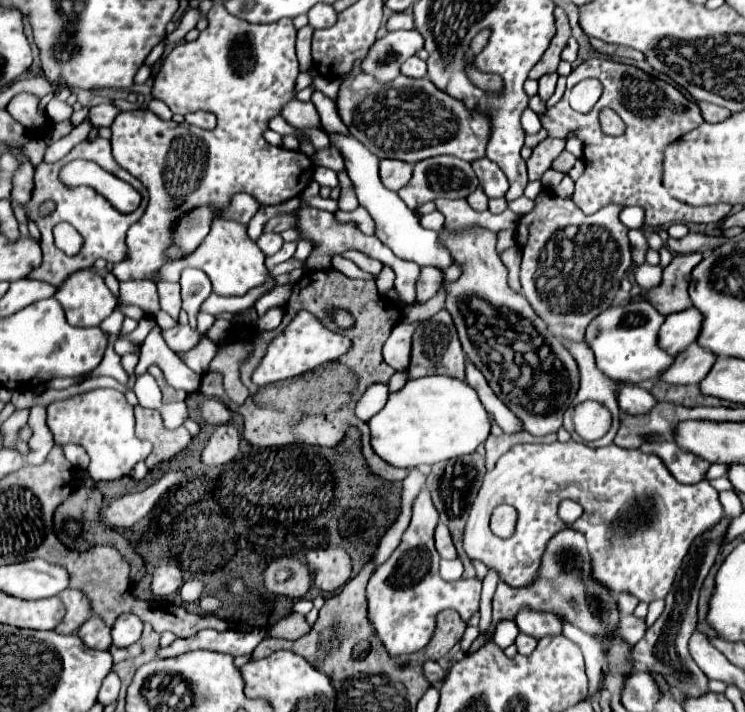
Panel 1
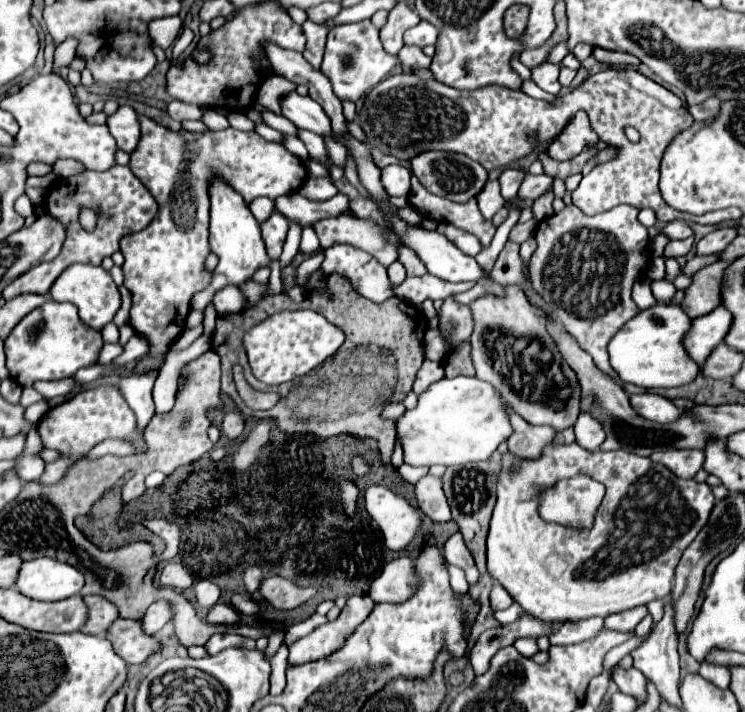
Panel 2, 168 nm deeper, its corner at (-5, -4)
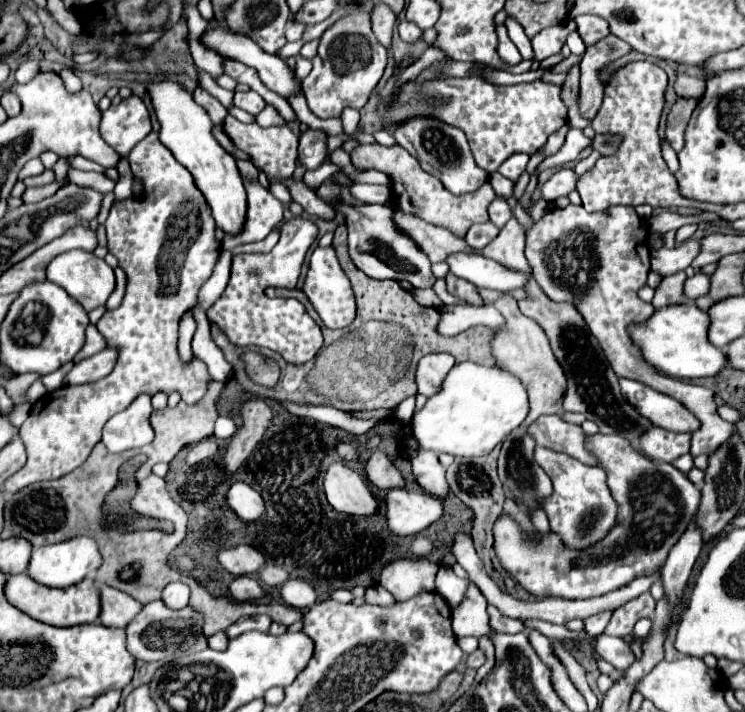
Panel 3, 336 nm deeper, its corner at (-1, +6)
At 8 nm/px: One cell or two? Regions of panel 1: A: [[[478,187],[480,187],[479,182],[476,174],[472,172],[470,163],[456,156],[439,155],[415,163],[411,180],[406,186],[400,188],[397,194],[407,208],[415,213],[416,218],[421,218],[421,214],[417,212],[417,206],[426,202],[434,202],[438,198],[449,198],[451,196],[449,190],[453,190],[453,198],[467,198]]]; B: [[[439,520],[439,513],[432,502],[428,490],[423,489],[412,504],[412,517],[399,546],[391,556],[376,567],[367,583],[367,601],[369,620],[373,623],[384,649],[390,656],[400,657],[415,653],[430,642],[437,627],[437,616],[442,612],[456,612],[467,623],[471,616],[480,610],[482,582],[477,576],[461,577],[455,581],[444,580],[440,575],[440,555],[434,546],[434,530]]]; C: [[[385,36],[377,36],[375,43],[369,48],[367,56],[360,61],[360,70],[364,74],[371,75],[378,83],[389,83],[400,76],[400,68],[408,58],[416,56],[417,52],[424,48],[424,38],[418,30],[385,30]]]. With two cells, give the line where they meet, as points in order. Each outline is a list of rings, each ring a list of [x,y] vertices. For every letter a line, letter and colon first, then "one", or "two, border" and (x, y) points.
A: one
B: one
C: one

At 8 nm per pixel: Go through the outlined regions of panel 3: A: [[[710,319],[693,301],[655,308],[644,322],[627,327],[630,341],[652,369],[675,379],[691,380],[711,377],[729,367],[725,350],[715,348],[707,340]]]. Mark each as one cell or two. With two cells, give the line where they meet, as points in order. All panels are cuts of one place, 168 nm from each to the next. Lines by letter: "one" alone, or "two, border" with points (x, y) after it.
A: one

